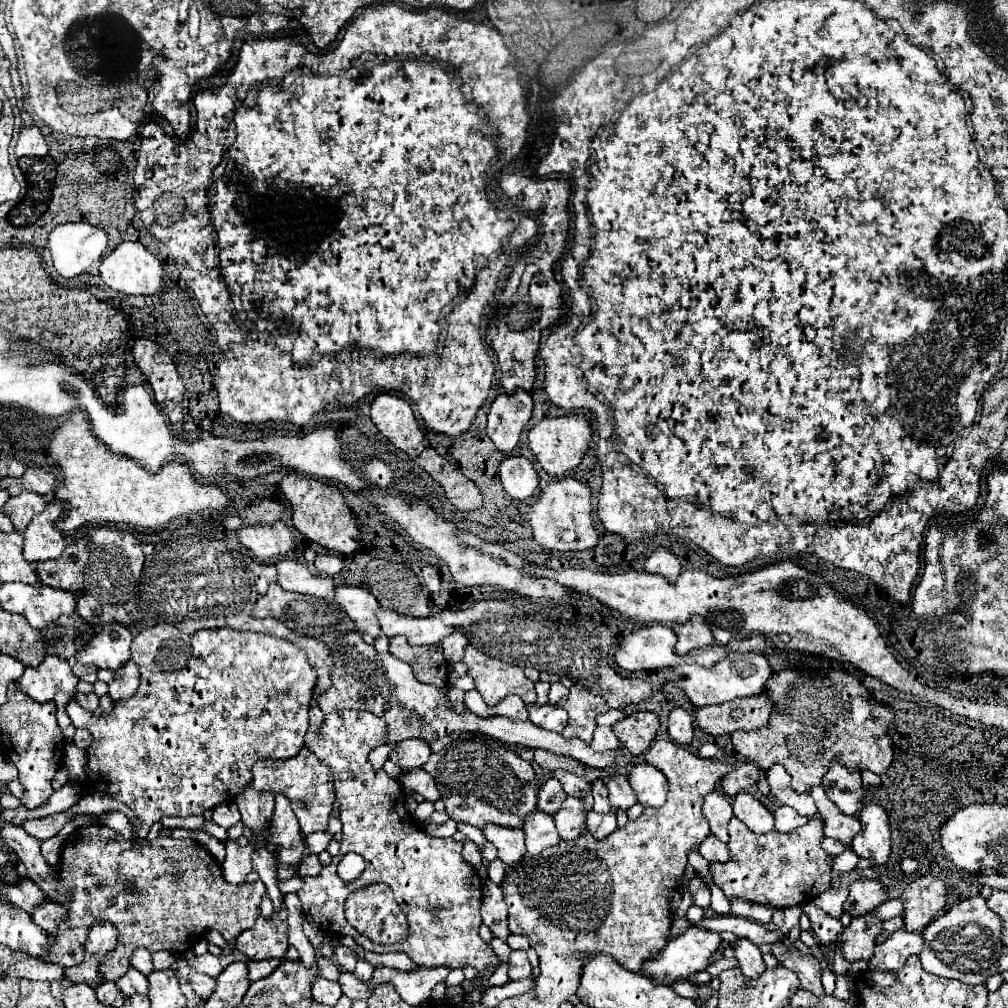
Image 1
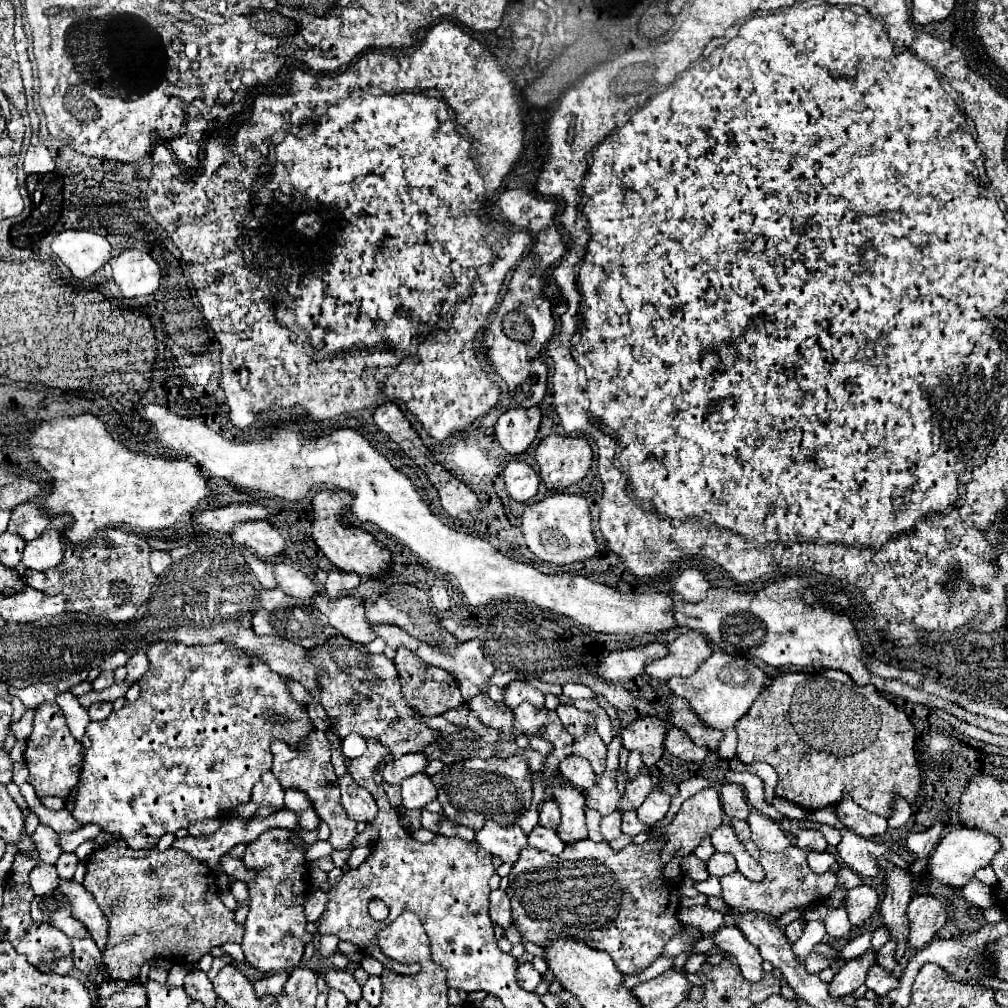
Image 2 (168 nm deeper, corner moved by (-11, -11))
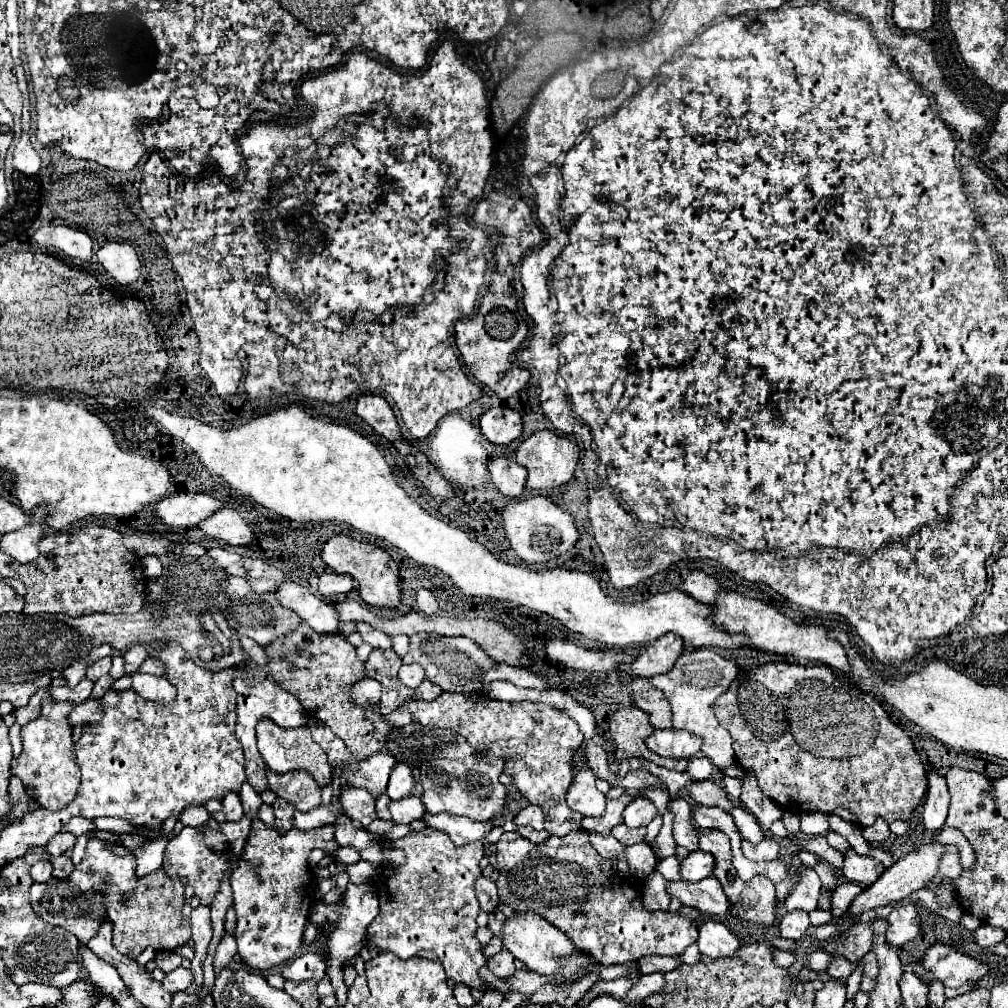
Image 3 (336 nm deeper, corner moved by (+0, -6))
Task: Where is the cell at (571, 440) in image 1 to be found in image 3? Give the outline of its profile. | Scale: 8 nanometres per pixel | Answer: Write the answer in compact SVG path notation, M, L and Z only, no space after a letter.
M548 429L532 433L528 439L524 439L516 451L516 461L528 469L526 487L528 489L550 489L556 485L562 485L572 479L576 463L580 457L580 447L576 441L568 437L560 437Z

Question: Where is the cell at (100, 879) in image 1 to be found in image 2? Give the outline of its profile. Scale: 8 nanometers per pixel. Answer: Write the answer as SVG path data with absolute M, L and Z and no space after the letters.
M125 840L101 846L89 856L83 886L93 894L103 914L107 914L109 942L103 950L103 962L109 976L115 980L131 982L139 974L139 968L151 958L193 966L211 948L225 942L241 942L243 938L243 926L235 922L235 914L227 910L219 900L217 874L207 864L175 848L165 852L159 852L157 848L131 850Z

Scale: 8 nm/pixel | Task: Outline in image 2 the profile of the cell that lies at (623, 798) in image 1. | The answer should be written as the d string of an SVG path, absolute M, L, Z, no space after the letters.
M631 810L631 812L623 812L623 834L629 834L629 836L637 836L641 832L649 832L651 828L647 828L647 824L639 822L637 820L637 814Z

